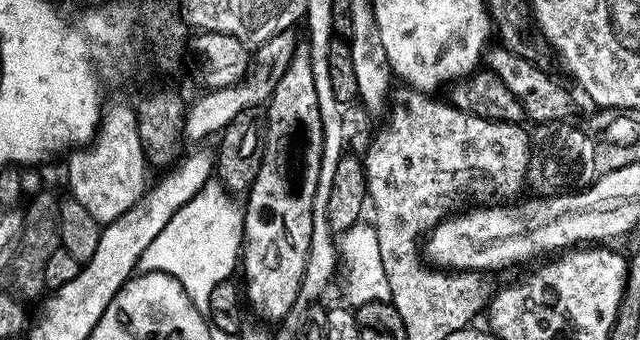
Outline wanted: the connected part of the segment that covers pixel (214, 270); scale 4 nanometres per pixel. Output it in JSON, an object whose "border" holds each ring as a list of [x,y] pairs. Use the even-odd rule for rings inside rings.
{"border":[[[209,182],[174,214],[164,230],[157,234],[138,260],[137,271],[163,272],[175,276],[192,303],[204,310],[212,295],[212,286],[231,279],[242,250],[244,208],[221,183]]]}

